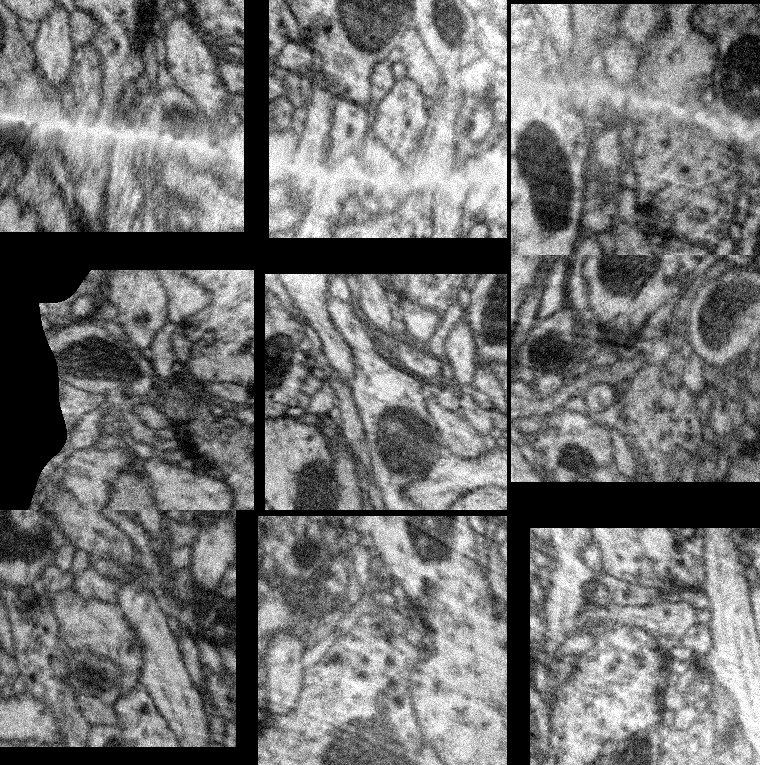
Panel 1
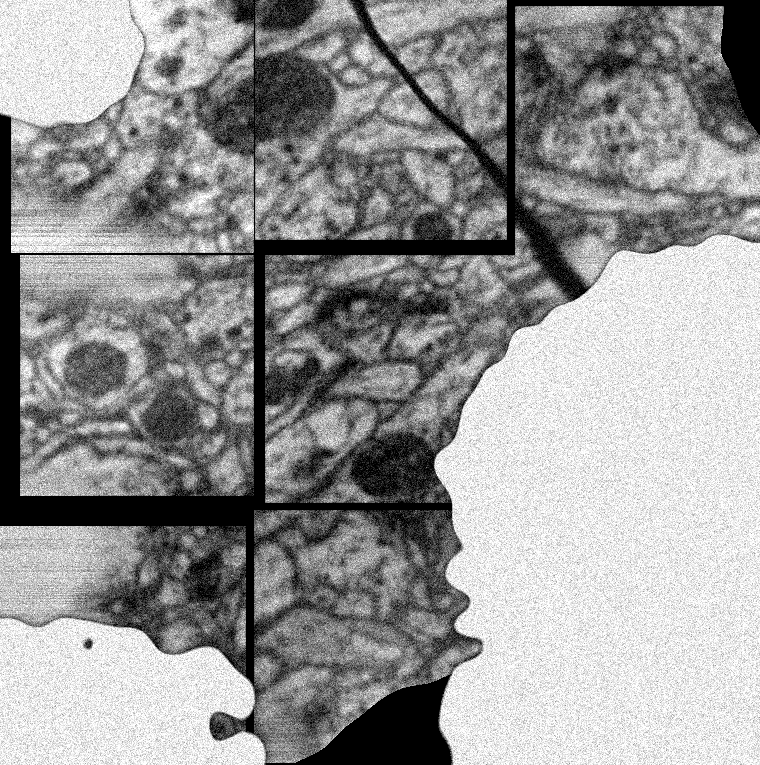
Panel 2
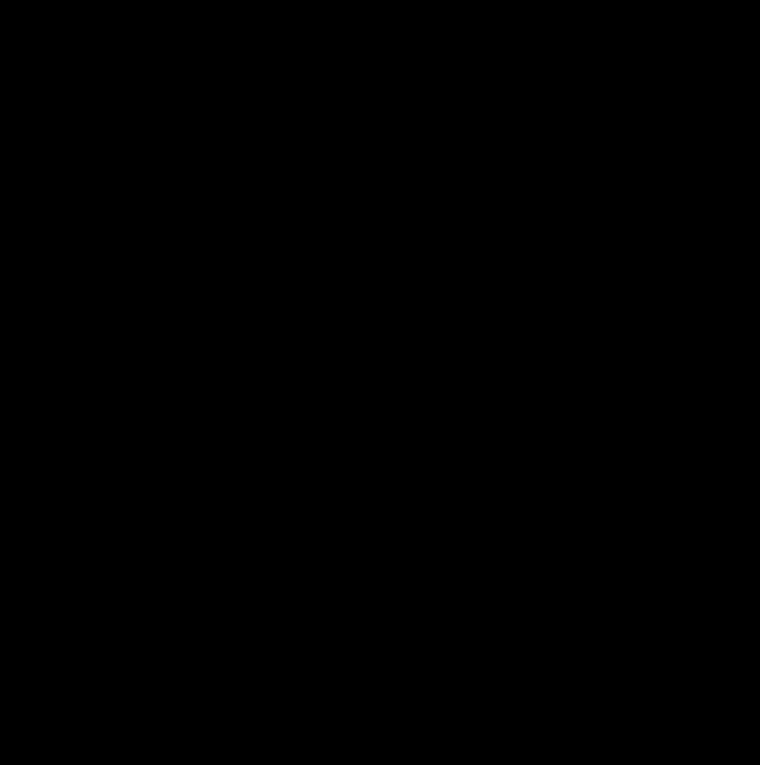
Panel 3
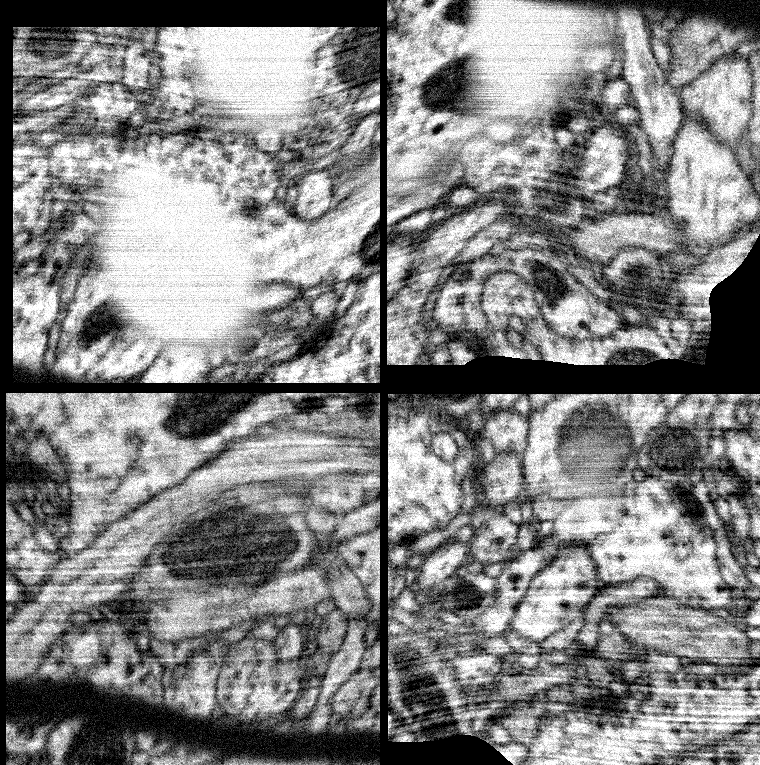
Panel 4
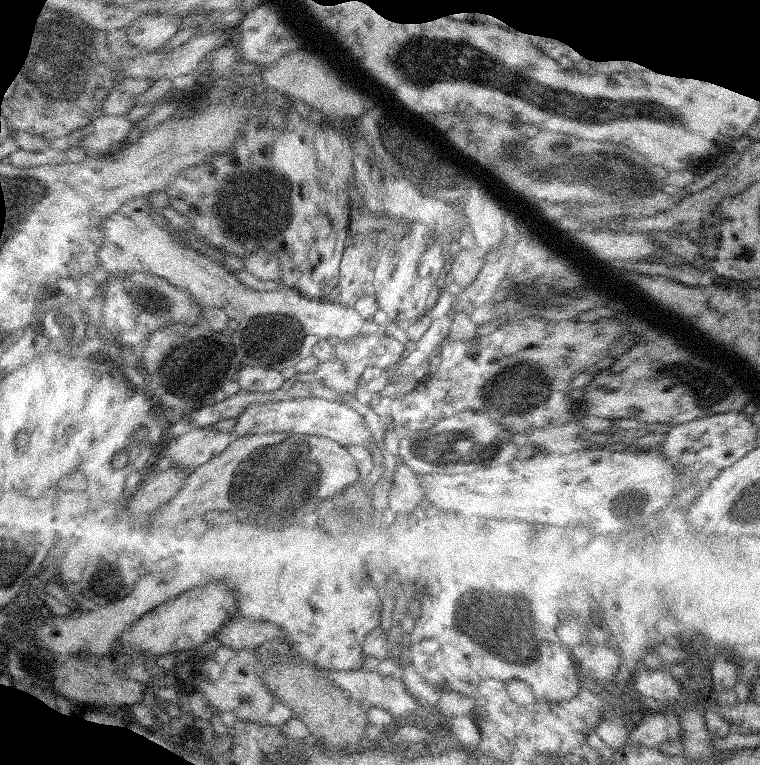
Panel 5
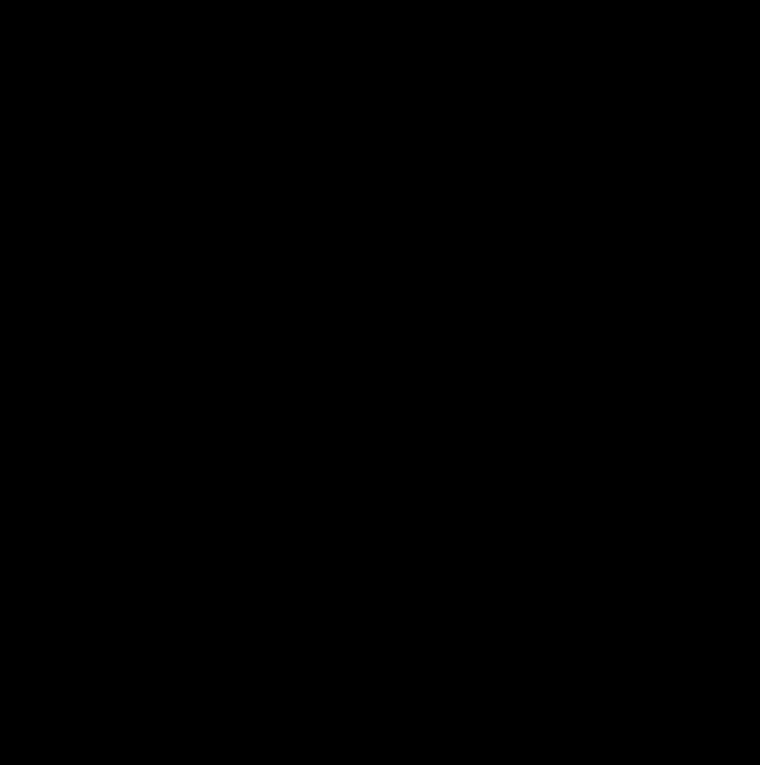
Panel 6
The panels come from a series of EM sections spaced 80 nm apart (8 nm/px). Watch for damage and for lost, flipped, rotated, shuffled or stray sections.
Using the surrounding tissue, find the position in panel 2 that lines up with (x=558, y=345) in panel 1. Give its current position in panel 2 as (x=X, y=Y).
(x=167, y=414)

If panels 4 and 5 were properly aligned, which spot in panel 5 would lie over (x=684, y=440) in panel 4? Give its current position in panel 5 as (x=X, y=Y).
(x=360, y=509)

